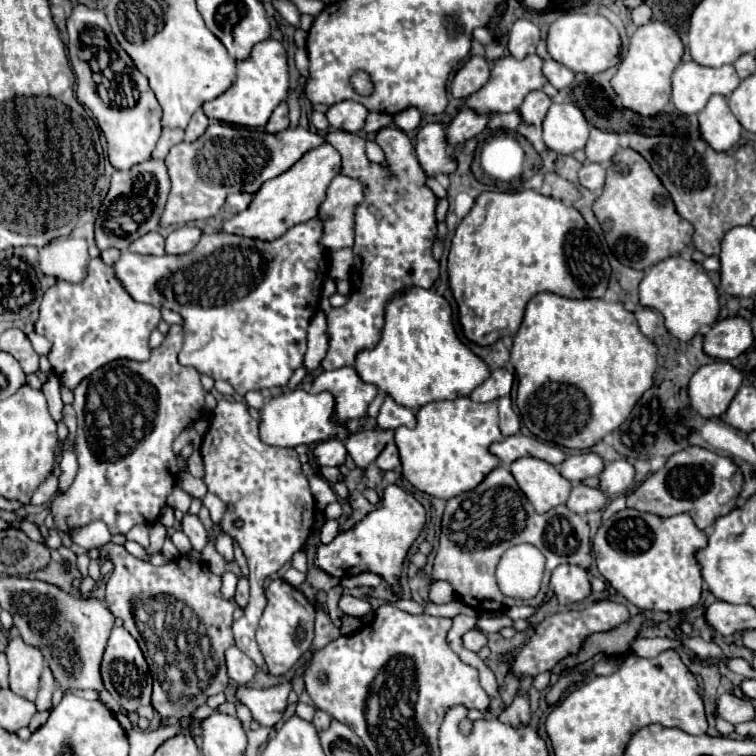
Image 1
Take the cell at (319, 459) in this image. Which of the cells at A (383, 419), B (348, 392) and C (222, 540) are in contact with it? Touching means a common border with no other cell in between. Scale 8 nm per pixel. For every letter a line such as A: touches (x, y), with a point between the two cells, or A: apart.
A: apart
B: apart
C: apart

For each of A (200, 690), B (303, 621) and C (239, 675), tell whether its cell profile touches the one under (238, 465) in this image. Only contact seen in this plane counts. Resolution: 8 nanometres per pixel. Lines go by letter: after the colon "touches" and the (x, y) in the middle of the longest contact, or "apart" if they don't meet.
A: touches (232, 632)
B: touches (258, 625)
C: touches (247, 656)

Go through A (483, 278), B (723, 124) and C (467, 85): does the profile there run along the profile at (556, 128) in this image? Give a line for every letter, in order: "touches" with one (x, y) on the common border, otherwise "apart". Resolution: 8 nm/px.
A: apart
B: apart
C: apart

